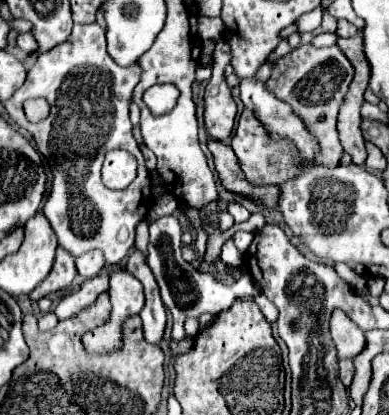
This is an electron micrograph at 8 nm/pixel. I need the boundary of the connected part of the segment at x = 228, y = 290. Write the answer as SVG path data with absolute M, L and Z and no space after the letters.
M169 215L159 218L156 224L158 226L155 226L155 224L151 226L151 240L149 240L149 248L147 248L147 264L151 266L151 270L157 278L163 304L173 316L173 332L171 332L173 340L185 338L183 322L185 322L187 316L195 316L195 318L199 318L201 314L213 314L215 316L215 314L227 310L235 300L259 294L259 288L257 288L255 280L251 280L249 274L243 274L233 284L227 284L227 282L215 278L213 274L199 272L189 262L185 262L183 256L181 256L181 226L175 216Z

